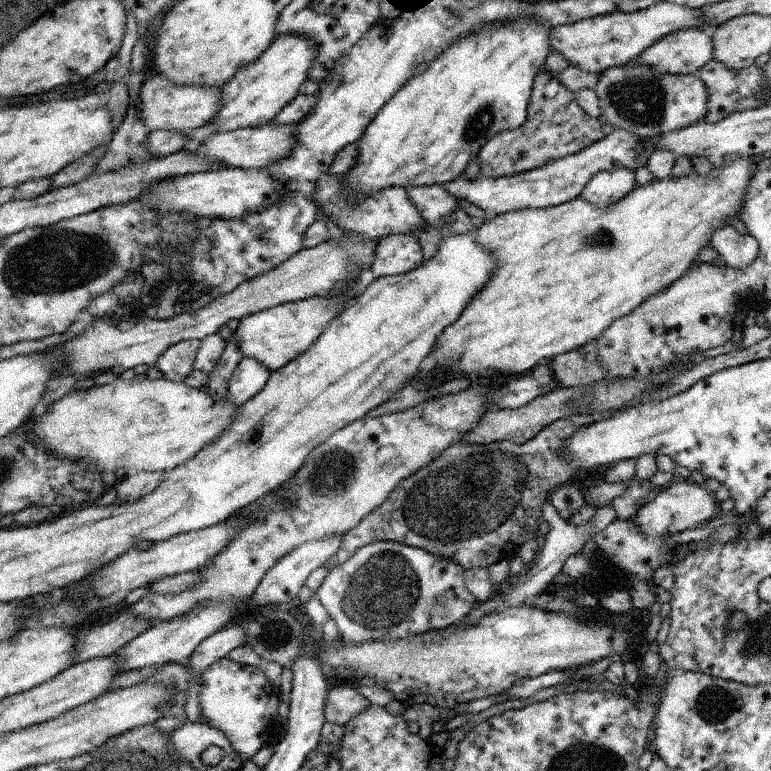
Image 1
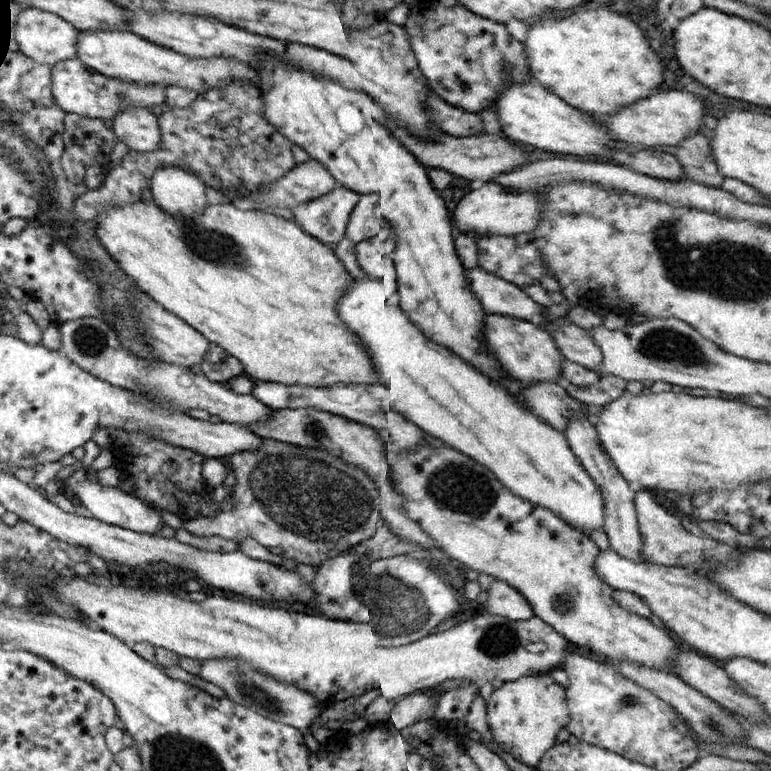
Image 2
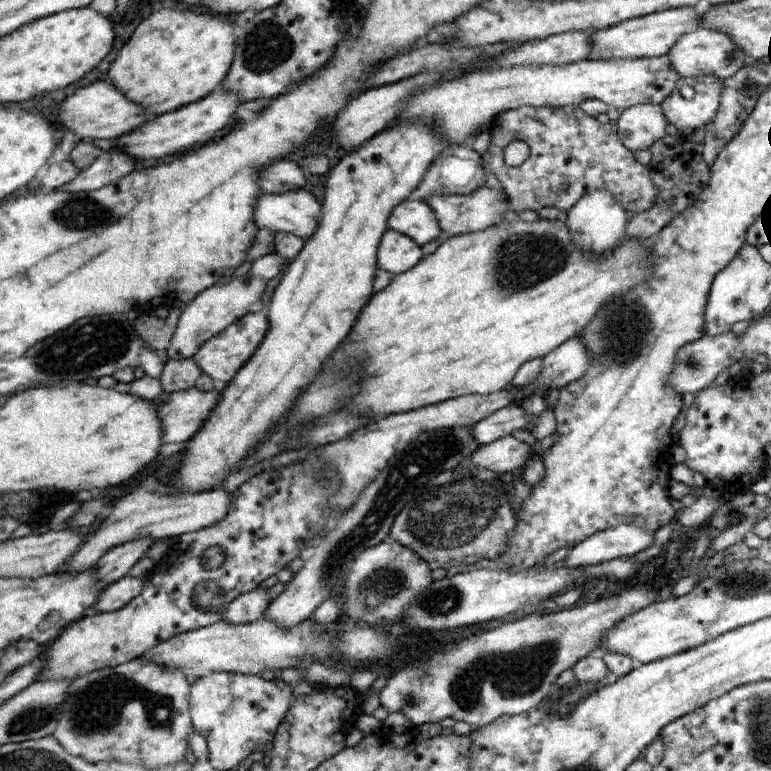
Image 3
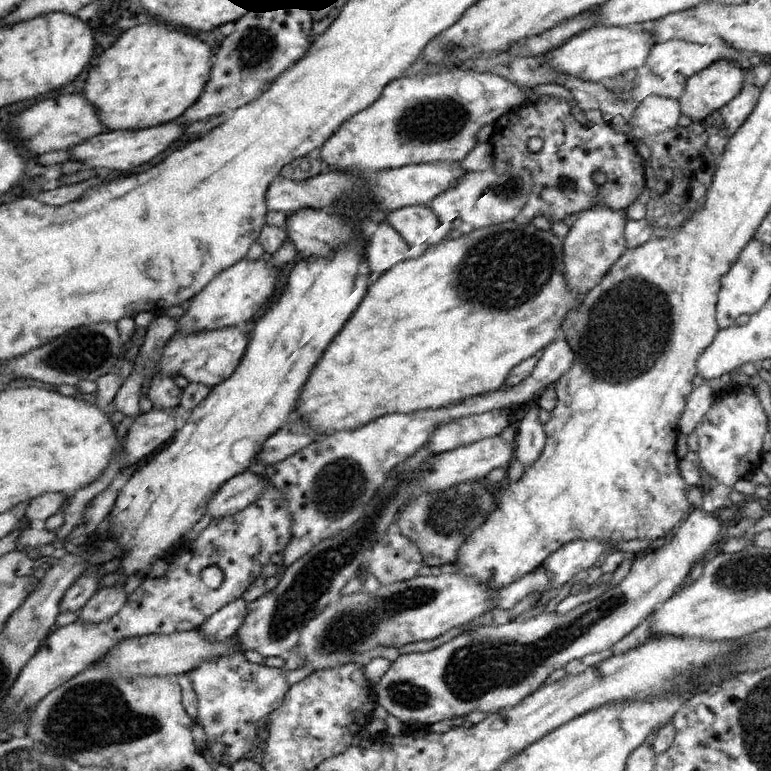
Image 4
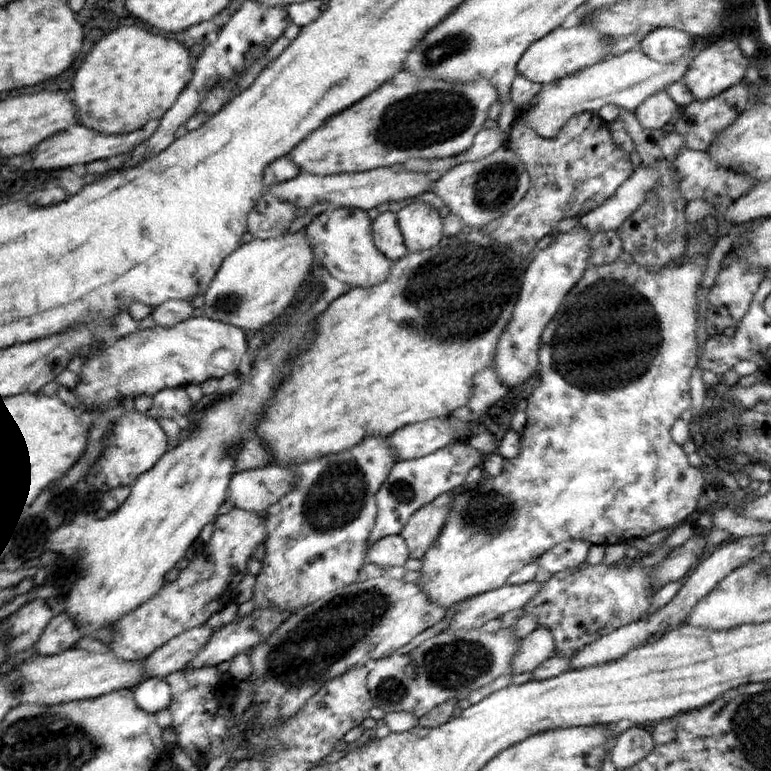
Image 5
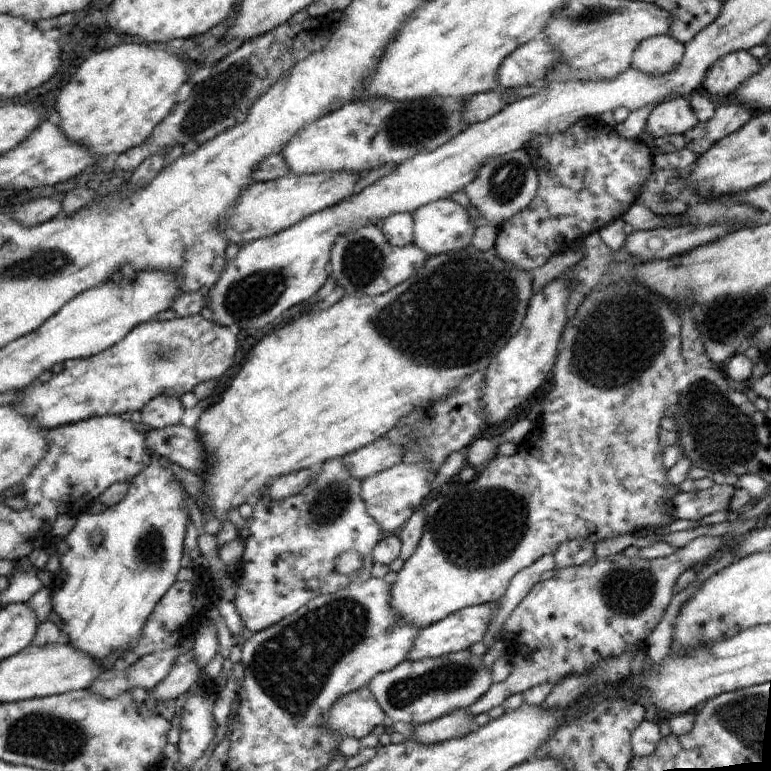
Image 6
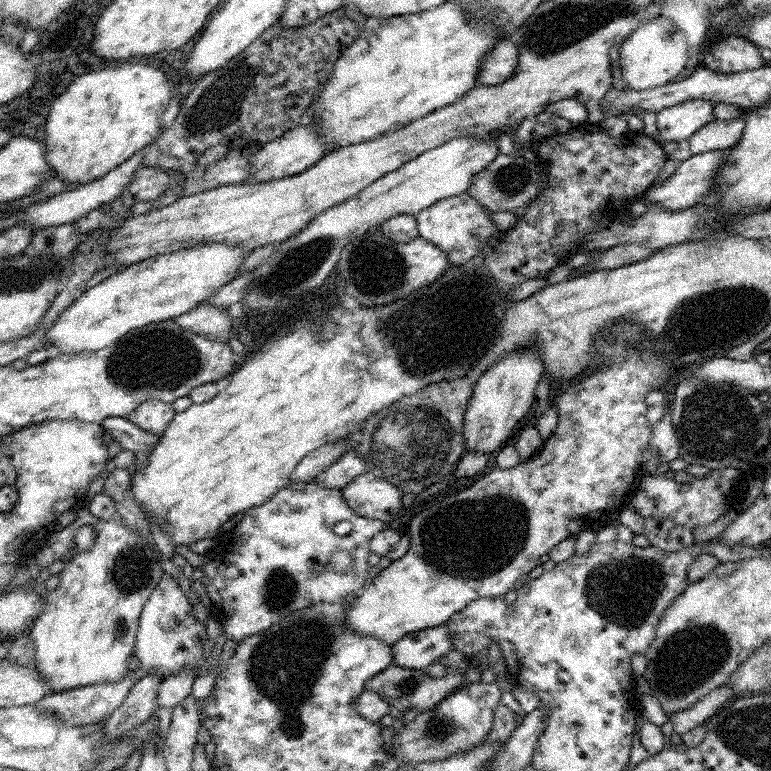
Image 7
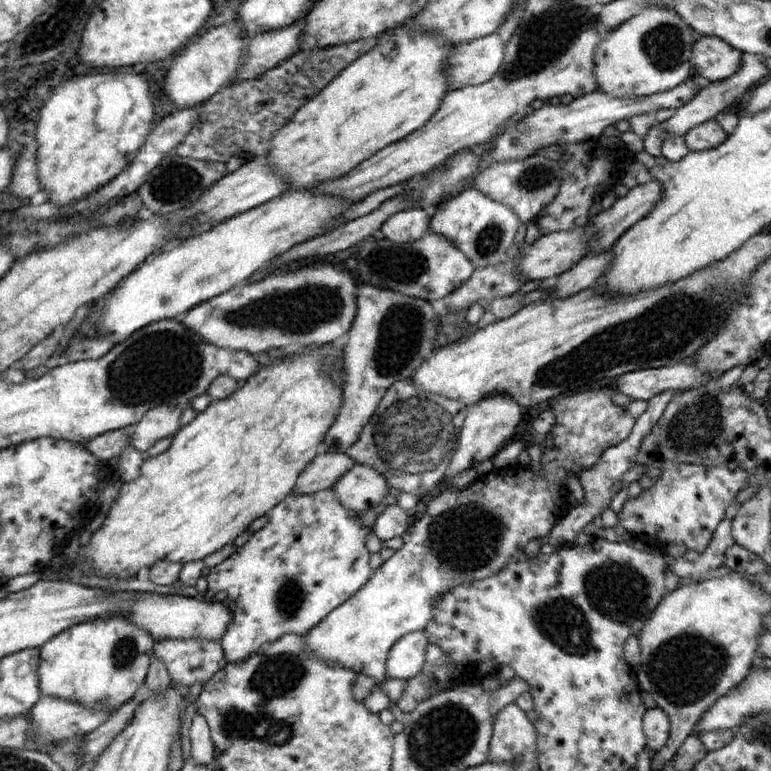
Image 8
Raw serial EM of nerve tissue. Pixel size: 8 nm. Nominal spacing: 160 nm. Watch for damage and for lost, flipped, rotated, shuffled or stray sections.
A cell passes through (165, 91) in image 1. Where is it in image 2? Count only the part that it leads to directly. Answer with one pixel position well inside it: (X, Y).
(666, 118)

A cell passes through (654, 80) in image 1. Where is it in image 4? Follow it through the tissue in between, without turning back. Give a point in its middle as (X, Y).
(706, 92)

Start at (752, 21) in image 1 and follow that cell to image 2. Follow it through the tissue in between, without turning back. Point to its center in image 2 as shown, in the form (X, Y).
(42, 36)

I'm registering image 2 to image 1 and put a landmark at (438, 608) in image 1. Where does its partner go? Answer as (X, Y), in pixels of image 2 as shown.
(327, 604)

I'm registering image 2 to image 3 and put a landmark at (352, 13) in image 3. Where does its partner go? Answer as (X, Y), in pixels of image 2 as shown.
(422, 33)

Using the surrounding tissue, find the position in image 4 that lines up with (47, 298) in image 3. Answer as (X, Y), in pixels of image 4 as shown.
(41, 303)

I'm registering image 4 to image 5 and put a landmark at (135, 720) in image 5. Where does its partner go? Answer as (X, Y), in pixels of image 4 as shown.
(157, 705)

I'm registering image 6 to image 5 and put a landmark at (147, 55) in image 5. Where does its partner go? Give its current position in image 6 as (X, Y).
(155, 59)

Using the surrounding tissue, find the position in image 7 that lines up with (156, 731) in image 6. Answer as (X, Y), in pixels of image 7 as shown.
(148, 736)

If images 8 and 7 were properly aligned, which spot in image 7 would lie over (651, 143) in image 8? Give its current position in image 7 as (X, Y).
(658, 142)

